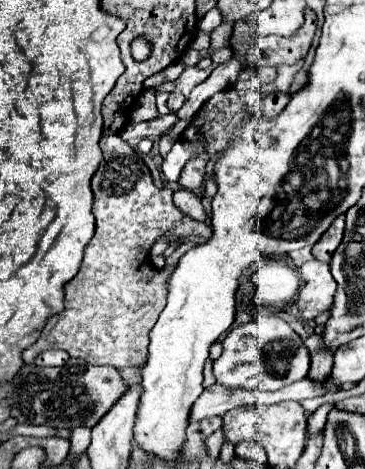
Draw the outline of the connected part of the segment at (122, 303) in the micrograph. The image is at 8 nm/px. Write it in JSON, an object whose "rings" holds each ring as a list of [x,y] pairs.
{"rings":[[[107,135],[101,139],[103,161],[91,179],[93,191],[93,215],[95,215],[95,235],[85,247],[83,265],[79,273],[65,285],[65,311],[51,317],[41,333],[41,337],[23,353],[25,363],[33,363],[33,359],[47,349],[63,349],[69,357],[83,359],[93,365],[113,365],[121,367],[143,367],[147,361],[147,341],[149,331],[153,329],[159,313],[167,303],[167,283],[173,273],[171,267],[155,269],[149,265],[151,247],[163,237],[171,235],[171,241],[181,237],[201,235],[211,237],[211,227],[207,223],[193,221],[183,215],[181,209],[173,203],[171,189],[157,189],[151,177],[149,167],[137,155],[137,151],[119,135]]]}

